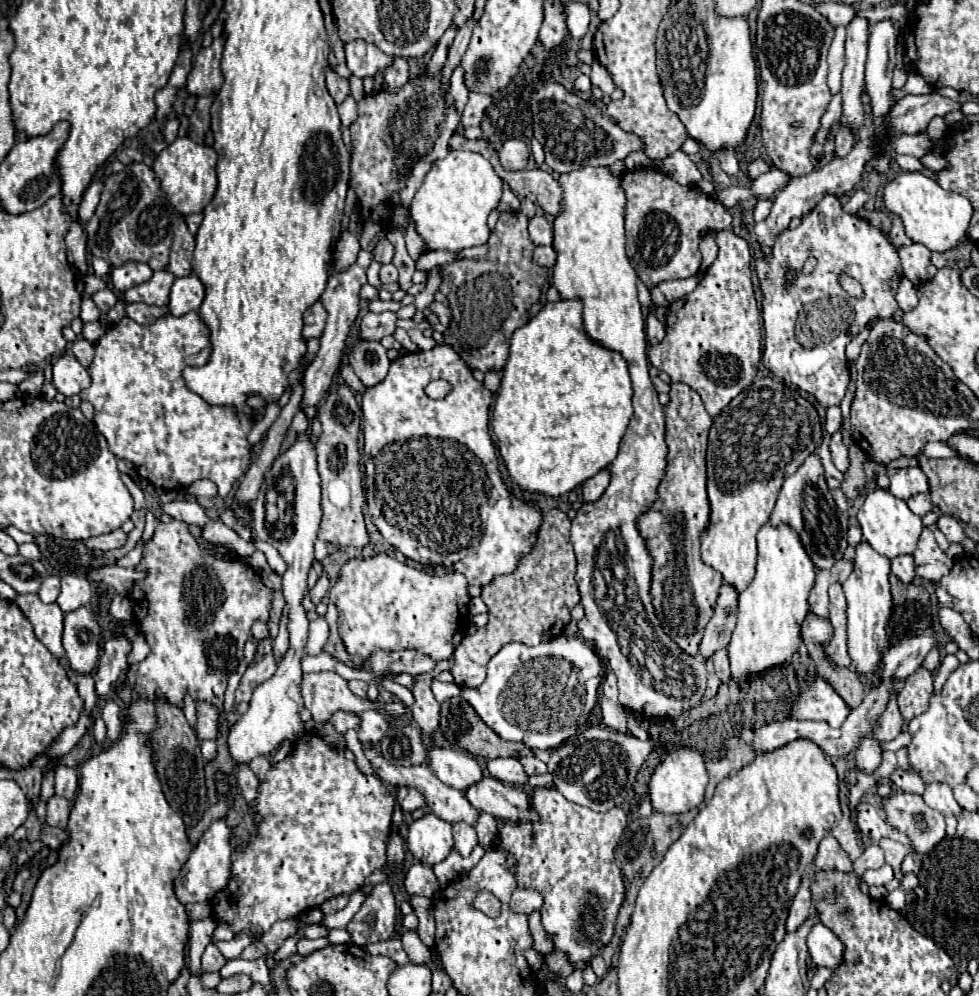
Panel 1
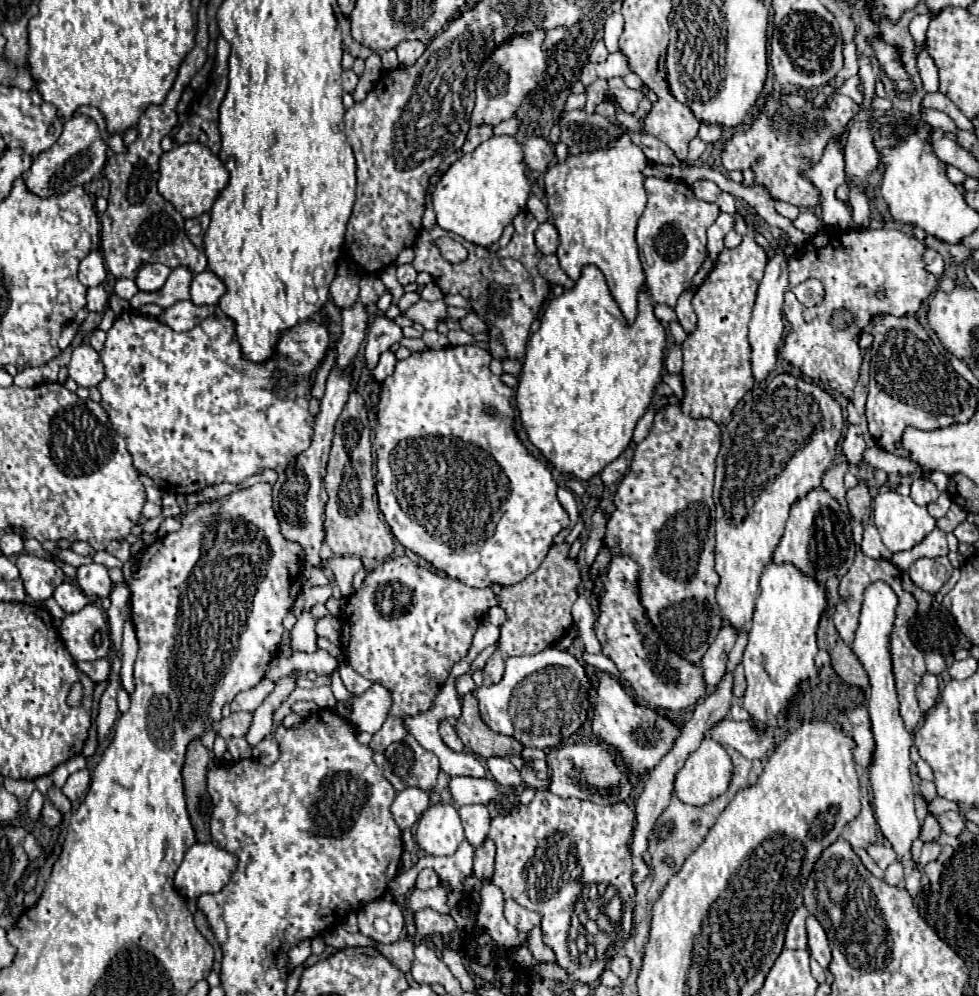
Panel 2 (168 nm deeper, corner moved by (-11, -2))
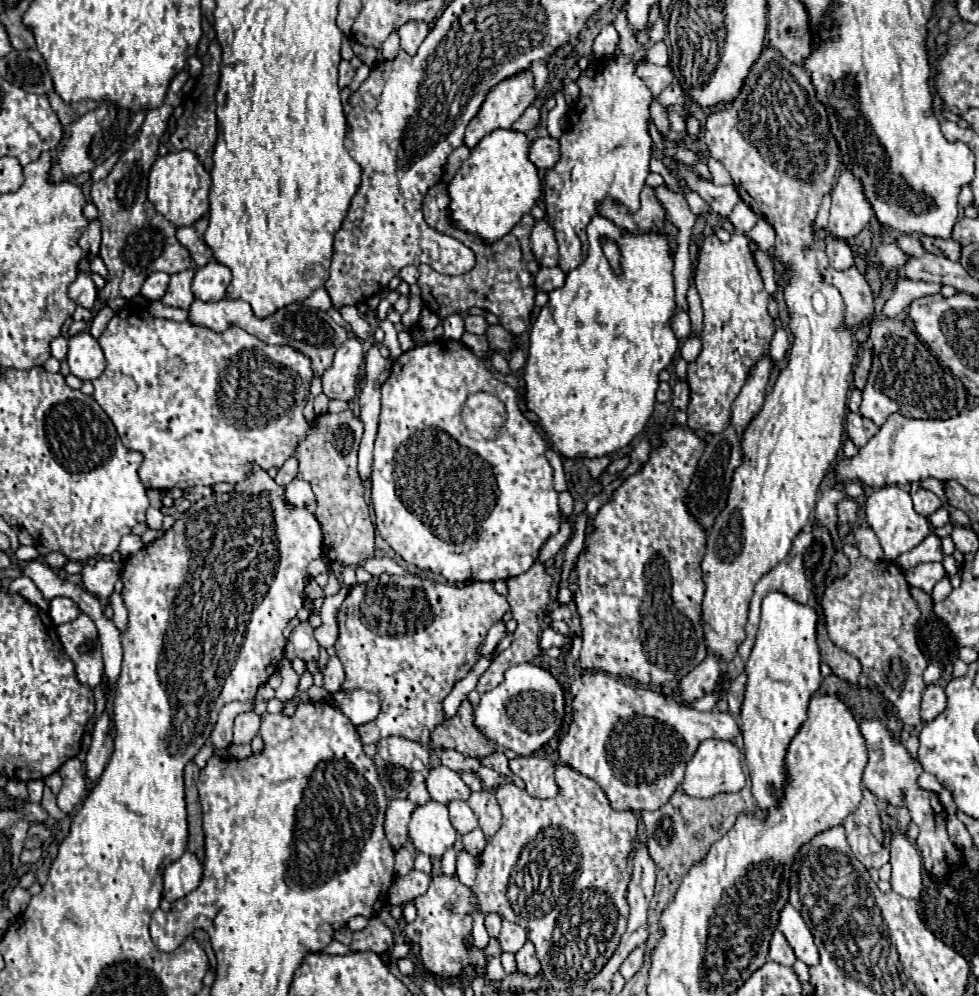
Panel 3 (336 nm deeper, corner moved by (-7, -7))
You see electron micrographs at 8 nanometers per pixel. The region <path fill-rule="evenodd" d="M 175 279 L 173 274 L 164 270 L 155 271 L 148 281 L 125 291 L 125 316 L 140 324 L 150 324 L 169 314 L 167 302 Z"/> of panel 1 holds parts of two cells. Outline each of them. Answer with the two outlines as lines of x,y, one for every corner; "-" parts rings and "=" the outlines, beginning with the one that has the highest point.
155,271
153,276
145,283
136,285
124,292
123,300
128,303
145,303
163,307
169,302
171,287
175,282
175,276
169,272
=
128,303
124,305
125,316
133,319
140,324
150,324
158,317
169,314
167,305
163,307
156,307
155,305
146,305
145,303

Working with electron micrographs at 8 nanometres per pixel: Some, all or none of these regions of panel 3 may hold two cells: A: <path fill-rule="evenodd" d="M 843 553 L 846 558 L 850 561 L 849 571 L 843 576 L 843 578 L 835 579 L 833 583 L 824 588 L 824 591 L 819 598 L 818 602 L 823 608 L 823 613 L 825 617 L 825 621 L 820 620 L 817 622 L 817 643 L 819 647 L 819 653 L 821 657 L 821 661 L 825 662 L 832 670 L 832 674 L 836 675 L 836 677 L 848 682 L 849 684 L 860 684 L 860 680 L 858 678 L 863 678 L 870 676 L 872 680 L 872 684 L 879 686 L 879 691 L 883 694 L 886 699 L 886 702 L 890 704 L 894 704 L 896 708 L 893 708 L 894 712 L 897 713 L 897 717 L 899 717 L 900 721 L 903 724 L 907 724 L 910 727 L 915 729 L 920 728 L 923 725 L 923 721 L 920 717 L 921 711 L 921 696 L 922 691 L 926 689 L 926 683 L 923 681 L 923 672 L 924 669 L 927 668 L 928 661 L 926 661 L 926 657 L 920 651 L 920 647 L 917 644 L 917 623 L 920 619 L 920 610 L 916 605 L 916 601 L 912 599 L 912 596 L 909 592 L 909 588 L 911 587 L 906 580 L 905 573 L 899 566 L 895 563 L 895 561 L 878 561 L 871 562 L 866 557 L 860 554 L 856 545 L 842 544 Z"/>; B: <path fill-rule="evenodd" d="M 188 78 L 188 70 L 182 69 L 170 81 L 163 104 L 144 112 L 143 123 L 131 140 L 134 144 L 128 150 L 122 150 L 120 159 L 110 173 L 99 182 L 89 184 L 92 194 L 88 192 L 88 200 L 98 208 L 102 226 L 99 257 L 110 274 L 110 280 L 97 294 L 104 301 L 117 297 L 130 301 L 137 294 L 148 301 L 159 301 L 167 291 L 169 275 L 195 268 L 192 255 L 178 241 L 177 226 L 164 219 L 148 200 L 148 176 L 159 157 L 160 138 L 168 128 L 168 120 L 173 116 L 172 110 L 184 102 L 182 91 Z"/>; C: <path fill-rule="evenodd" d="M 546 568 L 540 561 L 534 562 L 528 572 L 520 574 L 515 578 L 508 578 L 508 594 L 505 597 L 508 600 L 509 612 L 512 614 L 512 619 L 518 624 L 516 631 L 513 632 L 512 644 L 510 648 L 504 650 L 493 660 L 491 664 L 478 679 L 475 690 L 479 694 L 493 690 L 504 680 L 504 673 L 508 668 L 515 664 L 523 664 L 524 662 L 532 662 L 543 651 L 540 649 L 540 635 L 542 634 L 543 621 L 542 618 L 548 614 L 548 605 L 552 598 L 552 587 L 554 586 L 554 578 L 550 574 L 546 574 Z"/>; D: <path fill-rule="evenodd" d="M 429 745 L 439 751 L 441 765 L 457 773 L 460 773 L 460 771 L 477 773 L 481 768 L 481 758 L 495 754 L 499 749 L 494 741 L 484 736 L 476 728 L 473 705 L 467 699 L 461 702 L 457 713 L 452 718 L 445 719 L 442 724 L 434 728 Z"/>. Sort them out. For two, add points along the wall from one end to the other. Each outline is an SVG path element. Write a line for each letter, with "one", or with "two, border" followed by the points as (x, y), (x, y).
A: two, border (825, 621), (824, 624), (828, 637), (836, 645), (856, 658), (861, 666), (863, 675)
B: two, border (168, 275), (164, 271), (153, 271), (142, 282), (139, 293)
C: one
D: two, border (438, 750), (443, 747), (449, 747), (463, 755), (480, 759)

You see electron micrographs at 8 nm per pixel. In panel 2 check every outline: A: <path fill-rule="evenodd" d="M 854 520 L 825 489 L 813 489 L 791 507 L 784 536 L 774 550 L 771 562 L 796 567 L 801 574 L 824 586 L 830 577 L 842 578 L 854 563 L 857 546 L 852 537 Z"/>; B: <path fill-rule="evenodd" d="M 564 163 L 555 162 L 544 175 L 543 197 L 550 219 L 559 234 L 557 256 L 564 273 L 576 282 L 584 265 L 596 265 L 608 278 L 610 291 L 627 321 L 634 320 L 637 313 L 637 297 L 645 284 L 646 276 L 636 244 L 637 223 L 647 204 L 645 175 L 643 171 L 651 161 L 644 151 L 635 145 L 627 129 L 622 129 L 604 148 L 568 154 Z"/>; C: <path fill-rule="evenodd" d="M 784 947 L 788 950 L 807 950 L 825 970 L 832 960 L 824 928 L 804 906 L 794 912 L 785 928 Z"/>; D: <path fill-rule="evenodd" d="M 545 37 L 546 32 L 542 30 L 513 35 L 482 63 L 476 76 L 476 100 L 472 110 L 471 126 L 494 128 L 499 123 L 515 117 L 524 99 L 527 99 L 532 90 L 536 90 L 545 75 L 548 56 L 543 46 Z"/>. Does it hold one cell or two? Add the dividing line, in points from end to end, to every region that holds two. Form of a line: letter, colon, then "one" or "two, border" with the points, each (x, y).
A: one
B: one
C: two, border (810, 916), (804, 921), (807, 949)
D: one

